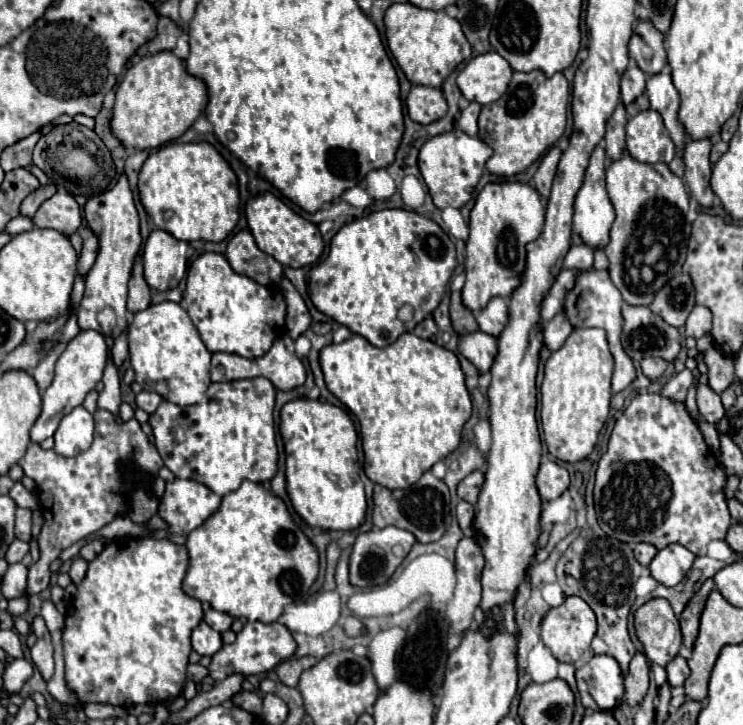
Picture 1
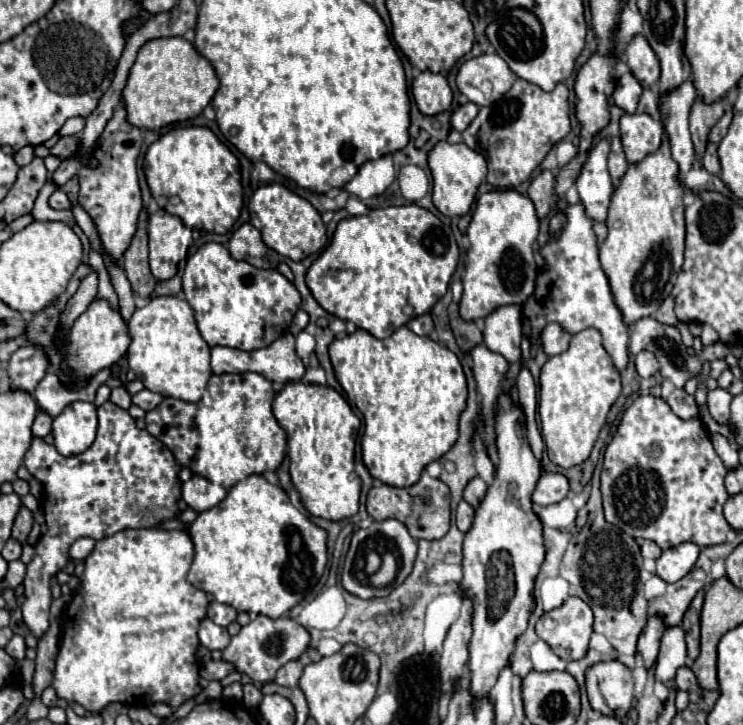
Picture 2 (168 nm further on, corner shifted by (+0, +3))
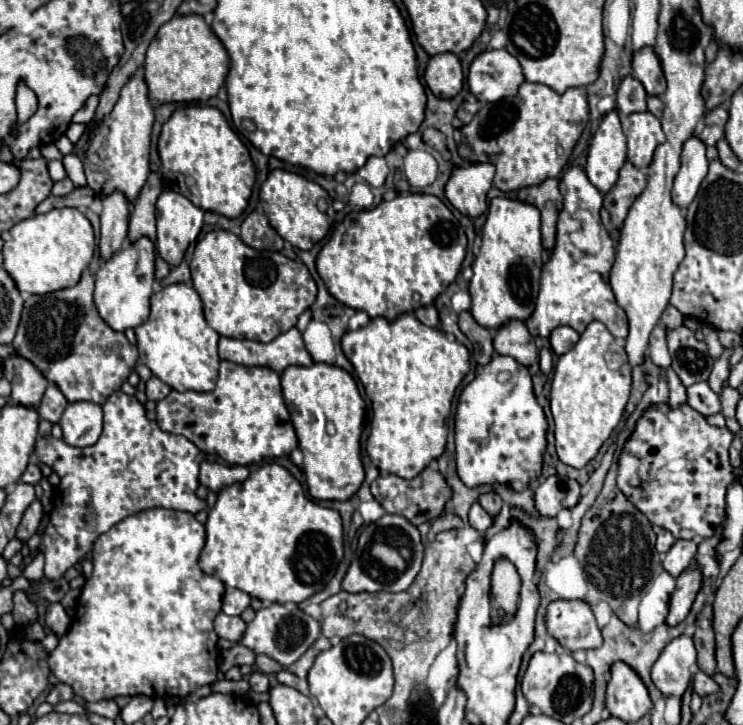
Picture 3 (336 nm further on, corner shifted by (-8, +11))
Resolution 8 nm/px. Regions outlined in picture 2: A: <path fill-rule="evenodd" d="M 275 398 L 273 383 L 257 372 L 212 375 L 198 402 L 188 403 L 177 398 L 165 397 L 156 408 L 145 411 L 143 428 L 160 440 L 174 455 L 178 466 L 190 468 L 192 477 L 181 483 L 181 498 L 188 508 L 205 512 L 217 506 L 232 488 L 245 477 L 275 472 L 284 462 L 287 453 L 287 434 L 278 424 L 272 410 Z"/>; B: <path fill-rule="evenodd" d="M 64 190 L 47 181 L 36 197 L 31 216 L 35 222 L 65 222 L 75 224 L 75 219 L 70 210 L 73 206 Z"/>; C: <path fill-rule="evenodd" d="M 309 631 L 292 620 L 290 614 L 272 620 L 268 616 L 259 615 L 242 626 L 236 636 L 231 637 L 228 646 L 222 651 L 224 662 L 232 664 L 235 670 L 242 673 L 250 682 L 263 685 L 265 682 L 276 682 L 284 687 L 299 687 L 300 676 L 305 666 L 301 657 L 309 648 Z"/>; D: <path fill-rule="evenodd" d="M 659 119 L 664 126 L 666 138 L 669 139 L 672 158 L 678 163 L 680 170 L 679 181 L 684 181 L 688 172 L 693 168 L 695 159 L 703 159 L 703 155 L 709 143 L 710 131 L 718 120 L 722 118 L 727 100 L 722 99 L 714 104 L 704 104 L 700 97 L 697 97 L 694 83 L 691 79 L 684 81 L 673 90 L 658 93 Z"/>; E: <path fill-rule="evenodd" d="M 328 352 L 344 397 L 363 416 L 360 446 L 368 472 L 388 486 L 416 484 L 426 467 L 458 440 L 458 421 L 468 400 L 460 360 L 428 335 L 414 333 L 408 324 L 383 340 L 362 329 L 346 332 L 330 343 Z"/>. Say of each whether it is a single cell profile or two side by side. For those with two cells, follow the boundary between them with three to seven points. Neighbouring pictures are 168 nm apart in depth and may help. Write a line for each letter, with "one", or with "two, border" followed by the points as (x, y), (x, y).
A: two, border (193, 475), (201, 475), (213, 483), (222, 485), (226, 489)
B: two, border (57, 188), (49, 196), (48, 204), (54, 210), (69, 210)
C: two, border (300, 658), (288, 660), (275, 673), (274, 680)
D: two, border (696, 96), (688, 116), (688, 130), (695, 158)
E: one

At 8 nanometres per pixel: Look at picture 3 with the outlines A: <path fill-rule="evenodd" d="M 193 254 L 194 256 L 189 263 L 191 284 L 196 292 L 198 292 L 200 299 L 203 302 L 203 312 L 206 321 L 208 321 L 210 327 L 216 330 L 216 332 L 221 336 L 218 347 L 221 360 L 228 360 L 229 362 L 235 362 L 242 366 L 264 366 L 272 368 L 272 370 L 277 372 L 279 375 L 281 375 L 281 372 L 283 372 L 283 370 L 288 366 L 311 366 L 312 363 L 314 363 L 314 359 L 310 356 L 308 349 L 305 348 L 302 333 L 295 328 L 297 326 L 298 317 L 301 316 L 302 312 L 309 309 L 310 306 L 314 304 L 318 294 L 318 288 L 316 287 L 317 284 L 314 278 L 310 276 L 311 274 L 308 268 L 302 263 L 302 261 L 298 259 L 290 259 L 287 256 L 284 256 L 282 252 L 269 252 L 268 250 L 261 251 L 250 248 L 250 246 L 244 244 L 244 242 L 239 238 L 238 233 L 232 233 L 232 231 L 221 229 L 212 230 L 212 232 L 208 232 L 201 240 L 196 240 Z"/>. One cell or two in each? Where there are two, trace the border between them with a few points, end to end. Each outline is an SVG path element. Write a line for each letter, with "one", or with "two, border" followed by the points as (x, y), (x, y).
A: two, border (294, 327), (279, 333), (267, 342), (238, 337), (221, 337)

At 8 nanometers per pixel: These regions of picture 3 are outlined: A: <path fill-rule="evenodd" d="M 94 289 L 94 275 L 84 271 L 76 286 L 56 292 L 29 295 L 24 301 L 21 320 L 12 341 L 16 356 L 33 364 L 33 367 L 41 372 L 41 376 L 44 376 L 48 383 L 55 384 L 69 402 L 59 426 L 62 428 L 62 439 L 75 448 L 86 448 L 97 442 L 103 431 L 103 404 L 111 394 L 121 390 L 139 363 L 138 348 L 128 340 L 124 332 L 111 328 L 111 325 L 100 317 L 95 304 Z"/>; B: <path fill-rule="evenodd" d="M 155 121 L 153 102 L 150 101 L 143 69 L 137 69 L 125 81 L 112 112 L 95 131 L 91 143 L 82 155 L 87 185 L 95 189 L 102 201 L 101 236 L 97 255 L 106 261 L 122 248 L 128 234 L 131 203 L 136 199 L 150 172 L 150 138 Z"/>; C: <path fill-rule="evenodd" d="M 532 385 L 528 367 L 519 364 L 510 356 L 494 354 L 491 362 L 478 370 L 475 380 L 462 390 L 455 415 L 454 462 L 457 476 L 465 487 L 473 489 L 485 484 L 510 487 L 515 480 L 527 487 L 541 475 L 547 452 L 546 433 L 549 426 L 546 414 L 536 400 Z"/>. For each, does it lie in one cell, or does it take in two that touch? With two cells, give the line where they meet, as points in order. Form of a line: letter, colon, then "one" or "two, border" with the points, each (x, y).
A: two, border (69, 403), (82, 400), (92, 401), (101, 407)
B: two, border (102, 198), (114, 188), (119, 188), (131, 202)
C: one

